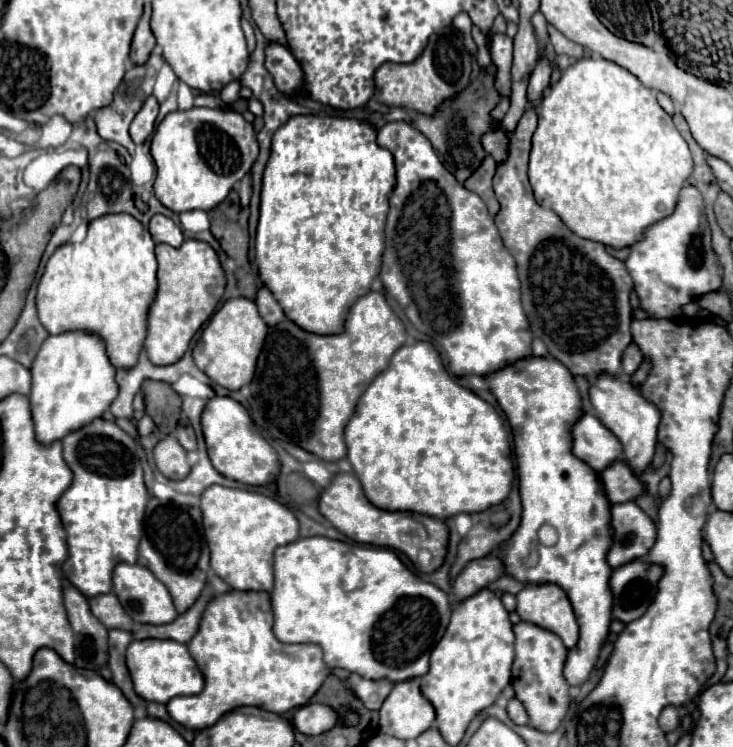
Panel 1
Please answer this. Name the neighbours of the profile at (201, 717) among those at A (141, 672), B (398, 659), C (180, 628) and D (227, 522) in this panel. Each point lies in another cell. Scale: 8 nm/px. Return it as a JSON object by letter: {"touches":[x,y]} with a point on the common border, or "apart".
{"A":{"touches":[199,671]},"B":{"touches":[294,643]},"C":{"touches":[200,619]},"D":{"touches":[251,590]}}

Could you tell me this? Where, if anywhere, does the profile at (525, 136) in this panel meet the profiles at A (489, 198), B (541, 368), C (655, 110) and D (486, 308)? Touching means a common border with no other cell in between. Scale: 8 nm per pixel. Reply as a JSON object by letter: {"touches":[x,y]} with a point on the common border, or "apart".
{"A":{"touches":[495,192]},"B":{"touches":[563,365]},"C":{"touches":[547,208]},"D":{"touches":[517,275]}}

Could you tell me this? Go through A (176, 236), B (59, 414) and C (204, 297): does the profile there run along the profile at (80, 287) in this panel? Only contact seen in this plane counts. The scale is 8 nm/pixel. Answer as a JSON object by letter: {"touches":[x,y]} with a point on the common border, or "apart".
{"A":{"touches":[151,235]},"B":{"touches":[93,333]},"C":{"touches":[153,296]}}

